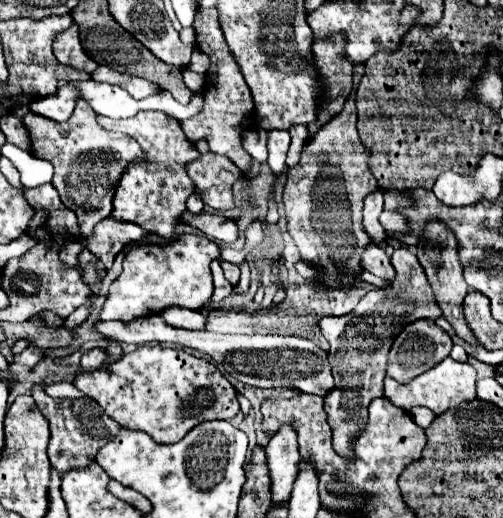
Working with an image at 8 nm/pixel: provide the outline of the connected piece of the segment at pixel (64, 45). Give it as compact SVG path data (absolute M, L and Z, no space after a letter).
M73 24L67 32L61 32L55 38L55 56L61 64L73 66L75 70L81 70L81 72L87 72L87 74L95 72L95 68L97 68L97 62L93 62L81 46L77 24Z

